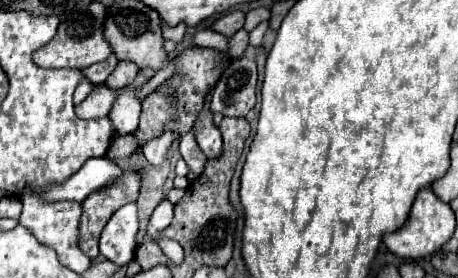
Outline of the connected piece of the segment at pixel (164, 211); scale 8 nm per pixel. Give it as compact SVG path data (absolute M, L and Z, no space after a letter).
M162 200L156 206L156 210L152 212L150 222L148 222L148 234L150 236L160 236L160 232L172 222L172 210L174 210L174 204L168 200Z

